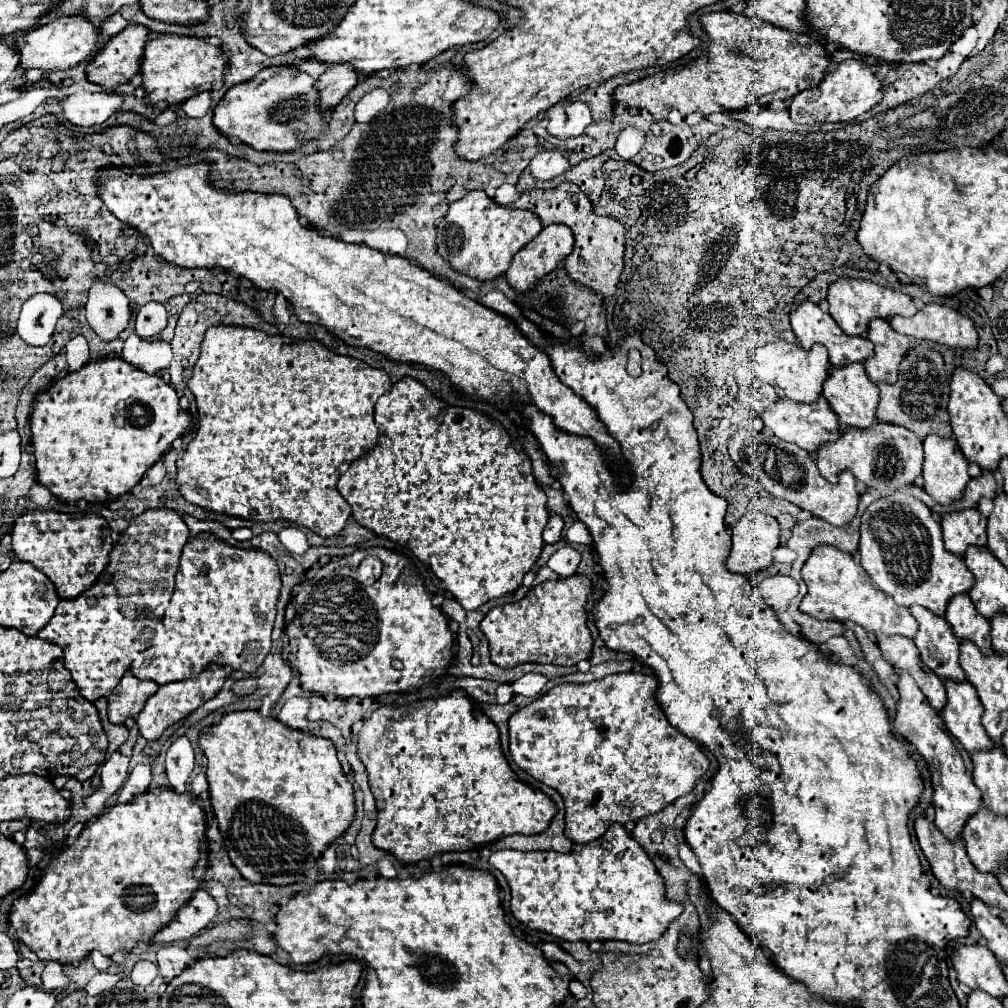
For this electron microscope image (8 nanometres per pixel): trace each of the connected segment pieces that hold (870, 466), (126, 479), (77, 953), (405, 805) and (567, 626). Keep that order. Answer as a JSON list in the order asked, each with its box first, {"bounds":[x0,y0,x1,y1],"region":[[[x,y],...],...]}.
[{"bounds":[817,423,923,491],"region":[[[889,423],[873,425],[871,429],[845,429],[845,433],[835,441],[827,443],[817,451],[817,467],[823,479],[837,483],[837,477],[843,469],[851,471],[855,479],[877,491],[893,491],[903,485],[915,483],[923,467],[923,443],[915,437],[913,431],[905,427],[895,427]]]},{"bounds":[31,357,193,503],"region":[[[115,357],[115,359],[101,359],[101,361],[91,361],[87,365],[83,365],[79,371],[75,373],[67,373],[63,379],[51,383],[43,393],[39,393],[35,405],[33,405],[33,413],[31,413],[31,443],[35,447],[35,469],[37,469],[37,481],[41,485],[45,485],[57,499],[63,501],[79,501],[85,499],[89,503],[105,503],[105,501],[115,501],[121,495],[129,493],[141,479],[143,475],[155,465],[155,461],[159,461],[169,449],[171,443],[177,437],[183,437],[187,433],[191,433],[193,429],[193,419],[191,415],[181,409],[179,405],[179,397],[175,393],[175,389],[171,385],[167,385],[161,377],[157,375],[147,375],[145,371],[139,371],[137,367],[133,367],[131,363],[125,363],[123,359]]]},{"bounds":[9,789,205,965],"region":[[[151,789],[143,795],[139,795],[135,801],[131,803],[117,803],[115,807],[107,809],[107,813],[99,815],[95,821],[87,823],[85,829],[81,831],[81,835],[75,839],[75,843],[67,849],[55,849],[53,855],[49,857],[49,863],[47,863],[47,869],[45,869],[45,875],[43,879],[39,881],[37,889],[31,893],[31,895],[23,895],[19,897],[13,907],[11,907],[11,913],[9,913],[9,923],[15,927],[17,931],[17,937],[21,939],[21,943],[31,949],[41,961],[57,961],[61,965],[77,965],[81,963],[93,949],[101,951],[105,957],[111,957],[115,955],[117,951],[131,951],[133,947],[137,947],[137,943],[151,943],[155,933],[161,931],[169,921],[175,919],[177,911],[193,897],[193,893],[199,889],[199,881],[195,877],[195,867],[199,863],[199,859],[203,857],[203,845],[205,845],[205,815],[203,815],[203,809],[199,807],[199,801],[191,795],[191,793],[175,793],[173,789]]]},{"bounds":[357,691,557,863],"region":[[[453,691],[451,695],[439,697],[439,699],[423,699],[417,703],[405,705],[405,707],[393,707],[393,705],[379,707],[377,711],[373,711],[373,715],[369,719],[365,719],[361,731],[357,733],[357,753],[359,753],[361,763],[367,769],[369,785],[371,785],[371,791],[375,795],[377,811],[379,811],[377,827],[373,833],[373,843],[375,843],[375,847],[395,855],[401,863],[417,863],[417,861],[429,859],[435,853],[445,853],[445,851],[469,851],[477,845],[497,841],[505,835],[517,835],[517,833],[519,835],[537,835],[549,827],[551,819],[557,813],[555,803],[543,791],[534,789],[517,779],[517,775],[513,773],[513,769],[509,767],[509,763],[501,751],[499,729],[495,727],[495,723],[491,723],[491,719],[487,719],[487,715],[473,711],[473,703],[471,703],[471,699],[467,699],[467,695],[463,695],[463,691]]]},{"bounds":[481,575,593,669],"region":[[[573,575],[559,581],[545,581],[533,587],[521,601],[491,609],[481,621],[481,631],[489,641],[491,663],[503,669],[521,663],[573,667],[581,659],[589,659],[593,639],[587,629],[585,605],[591,593],[591,579],[585,575]]]}]

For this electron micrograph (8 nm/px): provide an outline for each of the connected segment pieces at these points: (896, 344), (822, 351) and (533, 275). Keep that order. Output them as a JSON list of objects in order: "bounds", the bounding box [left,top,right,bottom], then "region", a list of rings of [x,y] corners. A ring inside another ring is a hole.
[{"bounds":[863,319,911,385],"region":[[[873,319],[869,323],[867,339],[875,345],[875,355],[863,363],[865,373],[875,385],[895,383],[895,379],[899,377],[901,359],[911,349],[909,339],[895,333],[885,319]]]},{"bounds":[751,341,831,403],"region":[[[775,341],[757,349],[751,365],[761,381],[779,387],[783,391],[781,397],[787,397],[795,403],[815,403],[821,397],[823,383],[831,371],[827,349],[823,345],[815,345],[811,351],[805,351],[801,345],[791,345],[787,341]]]},{"bounds":[505,225,571,293],"region":[[[549,225],[515,255],[505,277],[517,293],[529,293],[535,283],[555,271],[571,251],[571,229],[565,225]]]}]

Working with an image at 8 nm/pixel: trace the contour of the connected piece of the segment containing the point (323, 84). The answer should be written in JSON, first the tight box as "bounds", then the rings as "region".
{"bounds":[315,65,357,111],"region":[[[329,65],[327,71],[317,79],[315,87],[319,91],[319,111],[331,111],[353,87],[357,85],[357,73],[347,65]]]}

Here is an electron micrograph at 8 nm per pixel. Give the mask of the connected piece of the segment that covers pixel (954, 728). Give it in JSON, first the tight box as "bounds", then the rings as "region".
{"bounds":[941,681,995,753],"region":[[[945,681],[947,705],[941,711],[947,731],[961,743],[967,753],[989,751],[995,743],[989,739],[981,725],[983,705],[977,699],[977,691],[971,683]]]}

